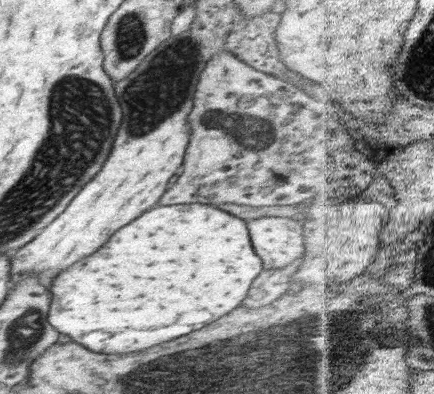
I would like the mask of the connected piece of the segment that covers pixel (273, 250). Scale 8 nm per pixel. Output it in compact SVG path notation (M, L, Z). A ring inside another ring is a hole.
M261 217L247 223L255 253L263 259L263 269L287 267L303 255L302 219Z

